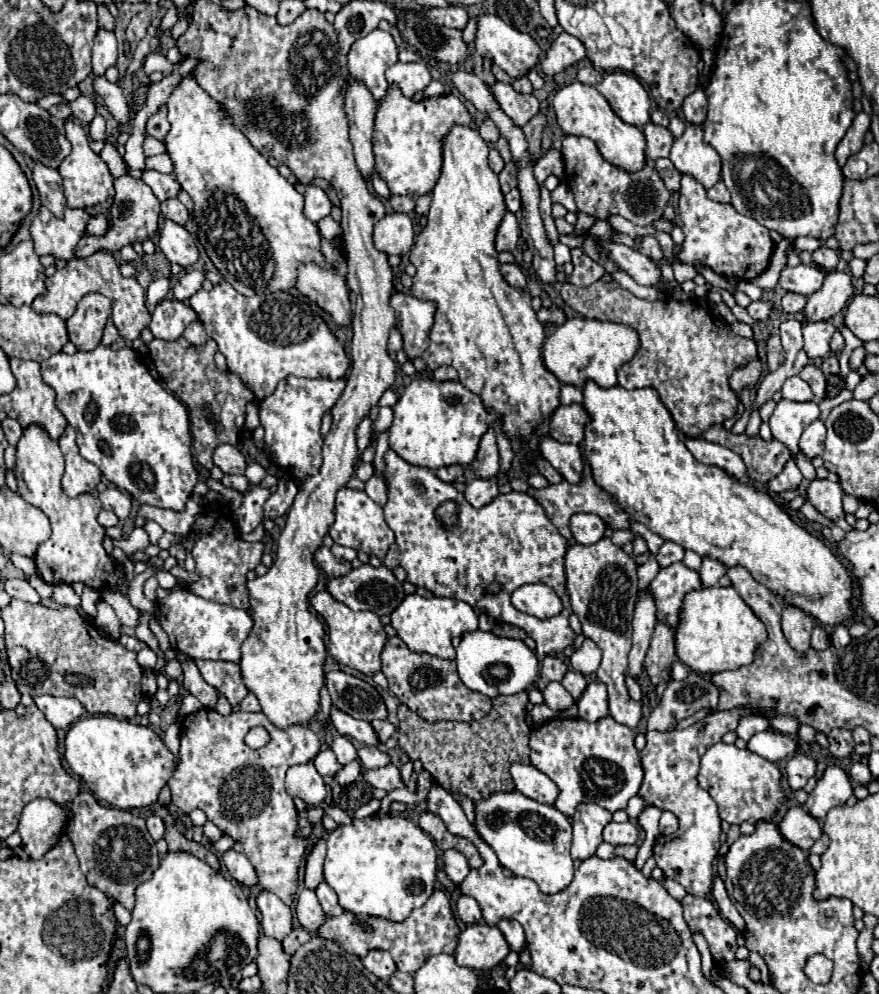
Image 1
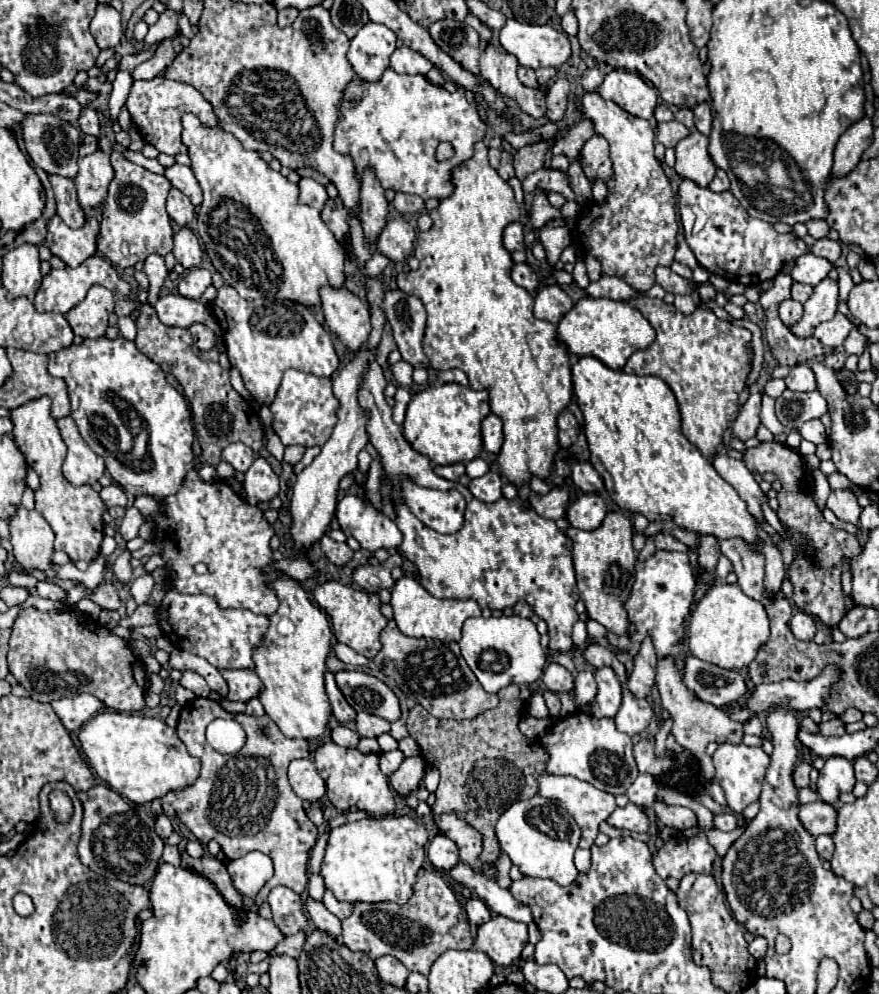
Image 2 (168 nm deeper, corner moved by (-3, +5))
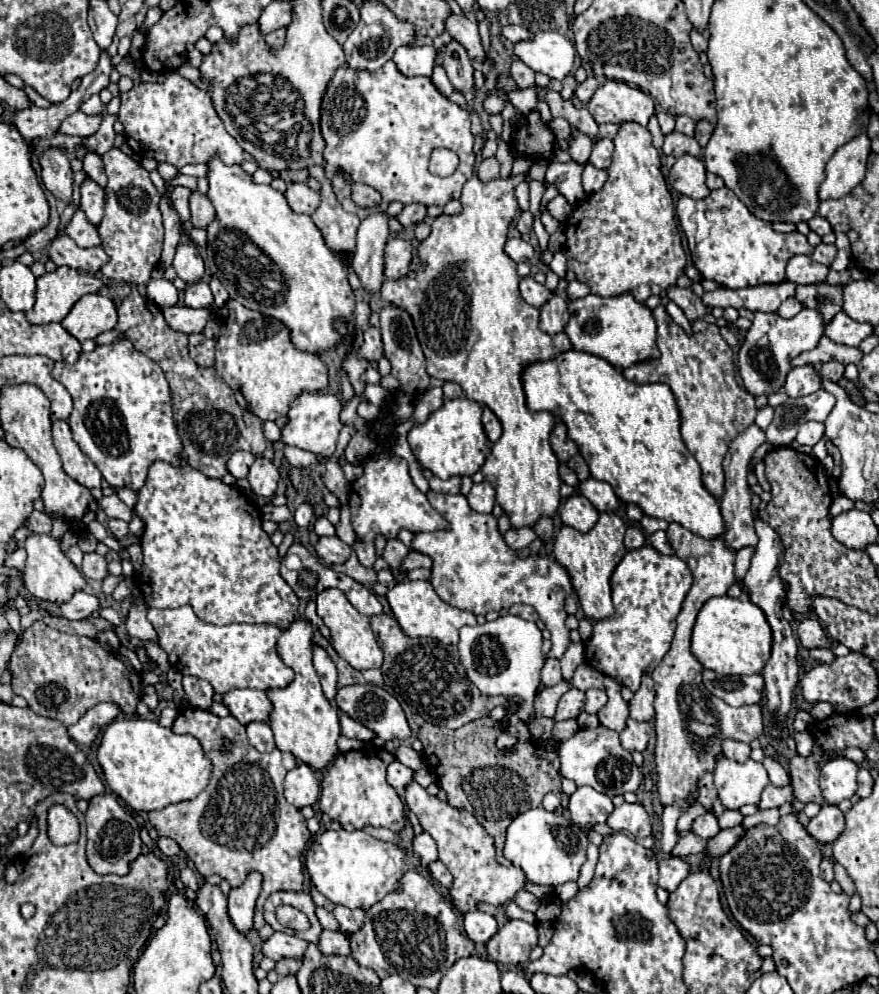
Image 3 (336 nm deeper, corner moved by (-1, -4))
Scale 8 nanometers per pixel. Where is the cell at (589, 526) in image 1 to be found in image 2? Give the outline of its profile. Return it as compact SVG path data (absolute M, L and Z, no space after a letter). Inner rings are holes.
M583 494L567 508L567 520L573 528L579 530L595 530L607 516L605 502L597 494Z

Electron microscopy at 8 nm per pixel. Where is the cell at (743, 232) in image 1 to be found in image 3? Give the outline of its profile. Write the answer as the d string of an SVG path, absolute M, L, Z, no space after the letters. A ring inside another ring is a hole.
M727 187L711 191L711 195L701 201L683 195L675 209L679 223L687 235L691 259L697 271L703 275L703 279L721 283L729 289L781 283L785 281L785 265L793 255L813 253L813 247L809 245L805 235L801 235L799 231L773 231L771 223L753 217L747 205L741 203L737 195Z

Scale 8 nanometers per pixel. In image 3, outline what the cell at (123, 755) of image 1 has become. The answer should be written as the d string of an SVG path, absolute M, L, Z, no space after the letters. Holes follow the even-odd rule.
M117 717L103 731L97 751L109 787L135 811L155 811L197 797L209 783L213 765L193 735L177 735L157 721Z

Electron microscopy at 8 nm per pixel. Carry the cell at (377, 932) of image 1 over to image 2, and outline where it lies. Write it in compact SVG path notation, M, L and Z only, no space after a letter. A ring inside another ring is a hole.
M431 868L419 870L419 880L413 888L413 896L405 906L397 906L391 902L365 904L357 902L353 912L343 922L341 942L351 948L369 954L373 960L385 954L395 956L405 964L409 972L429 974L431 964L447 950L469 950L473 948L473 936L467 922L467 916L455 898L453 890L445 884L445 880L433 872Z

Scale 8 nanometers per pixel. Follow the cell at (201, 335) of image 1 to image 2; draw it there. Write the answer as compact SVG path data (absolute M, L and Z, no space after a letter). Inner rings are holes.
M193 324L189 328L189 332L191 332L191 336L193 336L193 340L195 340L199 350L211 350L215 346L215 336L213 336L213 332L207 326Z

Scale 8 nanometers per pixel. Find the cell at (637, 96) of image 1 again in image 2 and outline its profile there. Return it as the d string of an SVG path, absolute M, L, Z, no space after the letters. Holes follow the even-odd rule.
M613 70L599 86L599 94L605 100L613 100L633 116L651 120L657 104L657 90L649 86L639 74L627 70Z

